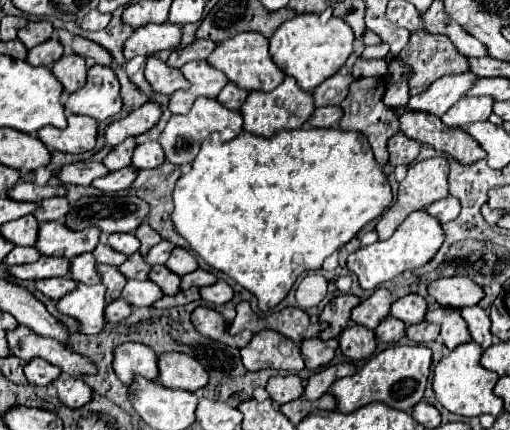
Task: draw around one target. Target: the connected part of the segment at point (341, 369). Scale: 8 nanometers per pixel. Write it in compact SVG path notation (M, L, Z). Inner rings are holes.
M350 362L326 366L324 370L312 374L312 376L308 378L308 384L306 384L306 388L304 388L304 398L306 398L306 400L316 400L316 398L324 396L324 394L330 390L330 386L332 386L334 380L344 378L344 376L352 376L354 372L356 372L356 368L354 368L354 364L350 364Z

